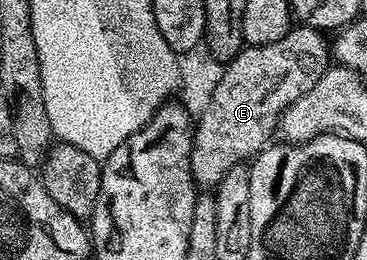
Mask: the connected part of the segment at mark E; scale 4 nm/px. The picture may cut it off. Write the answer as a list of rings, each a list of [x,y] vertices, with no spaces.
[[[295,26],[280,41],[272,41],[272,45],[243,46],[236,58],[225,64],[206,109],[195,122],[190,154],[195,184],[213,188],[231,168],[253,160],[271,142],[270,134],[279,130],[288,105],[296,97],[304,97],[331,63],[331,44],[314,27]]]

